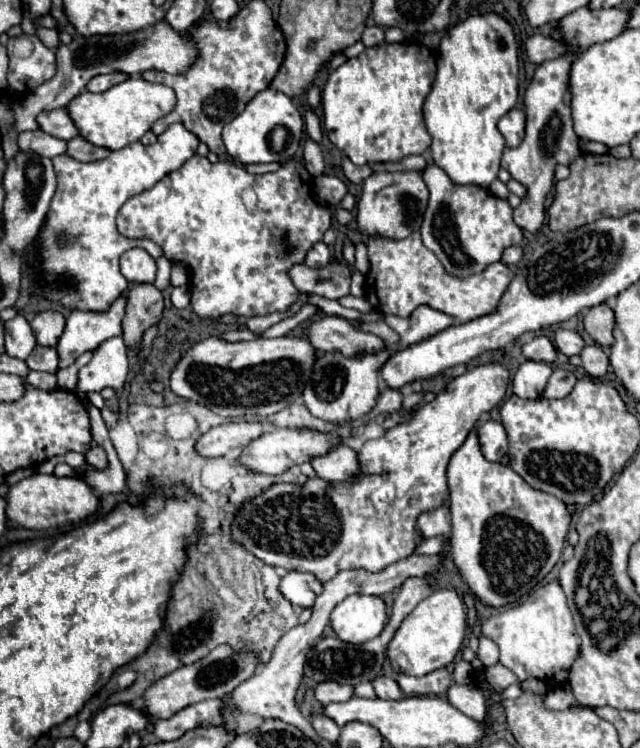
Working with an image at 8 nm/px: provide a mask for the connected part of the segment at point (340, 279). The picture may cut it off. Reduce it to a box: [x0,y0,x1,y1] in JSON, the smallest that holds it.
[289,262,351,298]

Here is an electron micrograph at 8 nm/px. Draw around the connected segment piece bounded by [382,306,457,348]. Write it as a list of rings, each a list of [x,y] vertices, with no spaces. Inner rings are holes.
[[[419,306],[411,318],[401,318],[395,315],[383,314],[384,321],[394,329],[399,337],[399,348],[407,348],[415,342],[421,342],[429,336],[435,336],[449,326],[457,324],[453,316],[447,316],[439,310],[431,310],[429,306]]]

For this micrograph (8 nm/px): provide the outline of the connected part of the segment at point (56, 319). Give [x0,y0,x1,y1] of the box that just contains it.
[31,310,65,346]

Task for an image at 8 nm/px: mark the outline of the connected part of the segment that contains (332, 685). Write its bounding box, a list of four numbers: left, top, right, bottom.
[313,682,353,706]

